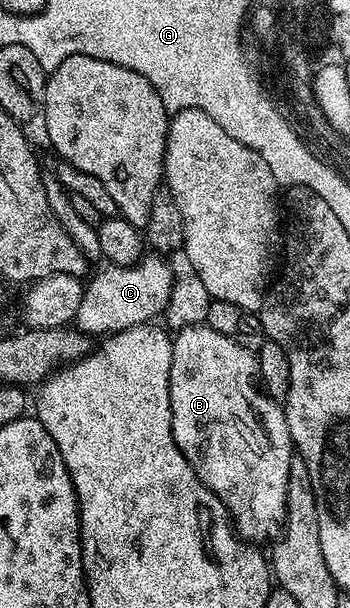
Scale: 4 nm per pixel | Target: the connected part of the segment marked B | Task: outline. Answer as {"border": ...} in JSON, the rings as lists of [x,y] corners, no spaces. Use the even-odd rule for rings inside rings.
{"border":[[[203,323],[181,329],[172,337],[170,359],[170,411],[174,443],[186,455],[194,475],[228,508],[232,524],[249,543],[271,542],[281,536],[286,511],[286,479],[294,446],[286,427],[286,415],[279,400],[272,400],[258,384],[257,354],[238,347],[234,339],[218,335]]]}

